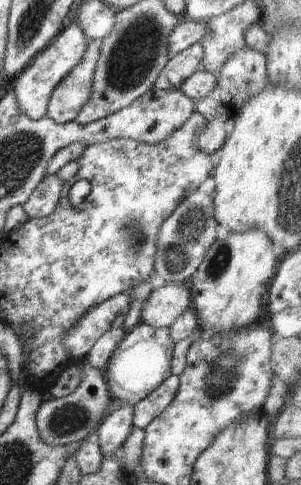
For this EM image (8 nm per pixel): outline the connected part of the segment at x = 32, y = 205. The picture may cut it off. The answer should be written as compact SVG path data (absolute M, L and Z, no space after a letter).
M56 174L45 177L37 188L29 196L29 200L24 204L24 211L29 219L50 215L59 198L63 188L63 181Z

